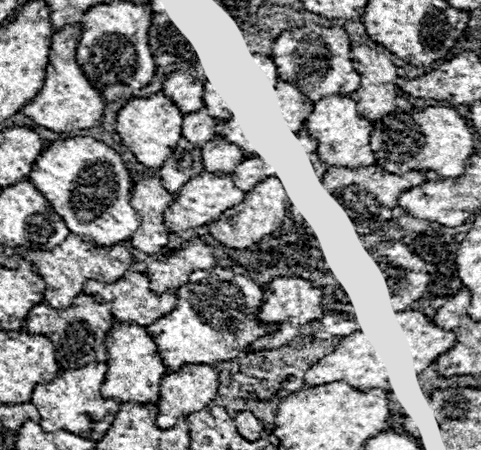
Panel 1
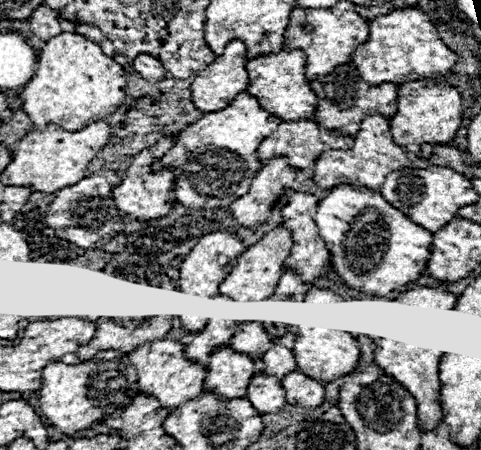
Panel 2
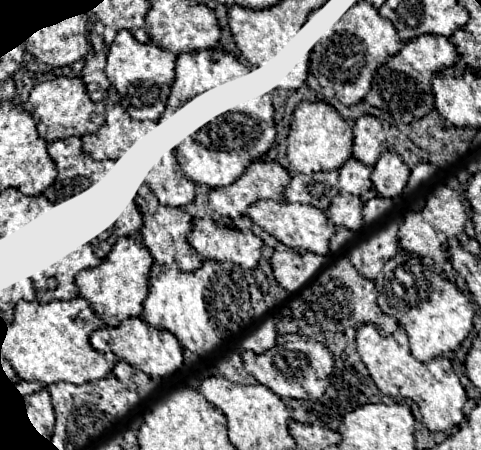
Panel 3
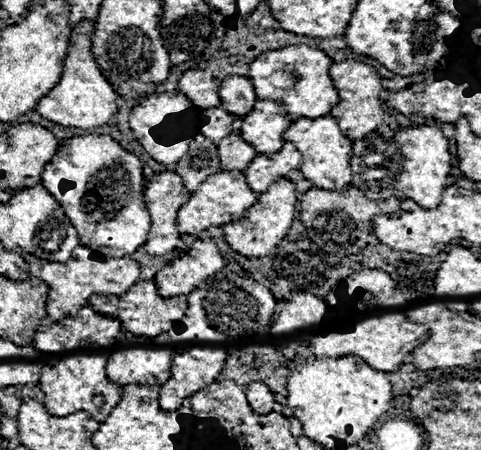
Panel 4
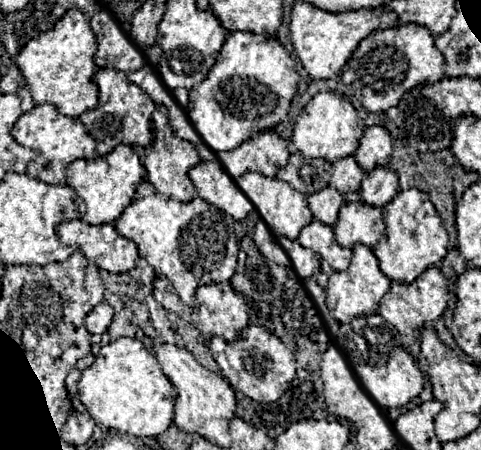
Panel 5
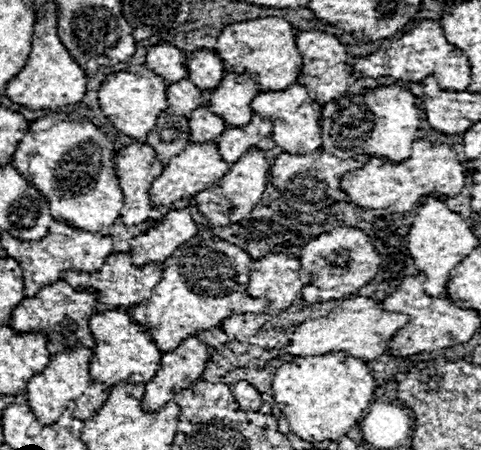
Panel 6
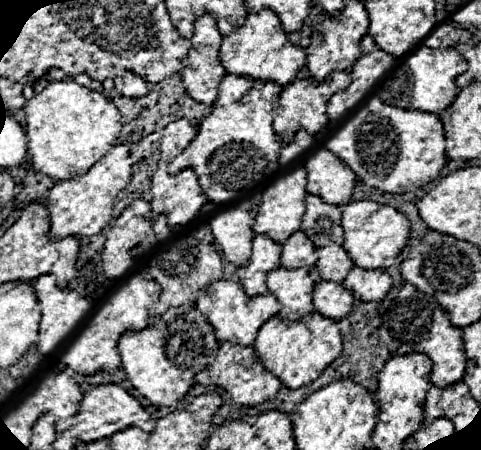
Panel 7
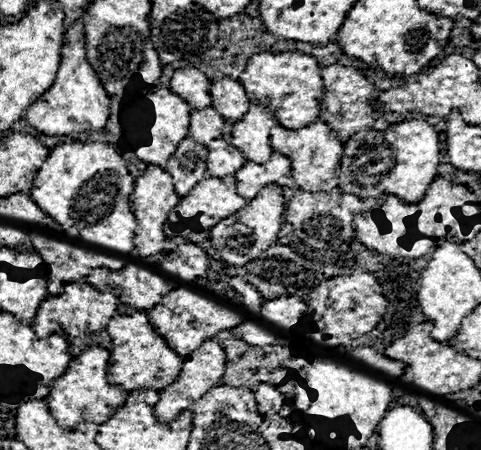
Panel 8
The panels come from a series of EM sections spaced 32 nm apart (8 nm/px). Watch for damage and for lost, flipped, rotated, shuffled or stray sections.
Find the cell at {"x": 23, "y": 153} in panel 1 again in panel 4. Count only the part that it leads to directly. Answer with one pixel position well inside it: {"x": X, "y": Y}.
{"x": 15, "y": 161}

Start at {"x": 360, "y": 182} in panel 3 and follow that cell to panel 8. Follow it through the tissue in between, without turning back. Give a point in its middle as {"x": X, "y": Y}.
{"x": 205, "y": 125}

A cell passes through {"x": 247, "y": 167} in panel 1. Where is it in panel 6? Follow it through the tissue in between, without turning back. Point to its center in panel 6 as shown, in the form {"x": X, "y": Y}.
{"x": 235, "y": 141}

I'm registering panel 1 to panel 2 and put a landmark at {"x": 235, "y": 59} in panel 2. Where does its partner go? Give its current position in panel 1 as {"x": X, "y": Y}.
{"x": 167, "y": 410}

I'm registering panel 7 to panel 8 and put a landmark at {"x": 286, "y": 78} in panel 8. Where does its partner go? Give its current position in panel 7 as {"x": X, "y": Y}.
{"x": 303, "y": 354}

